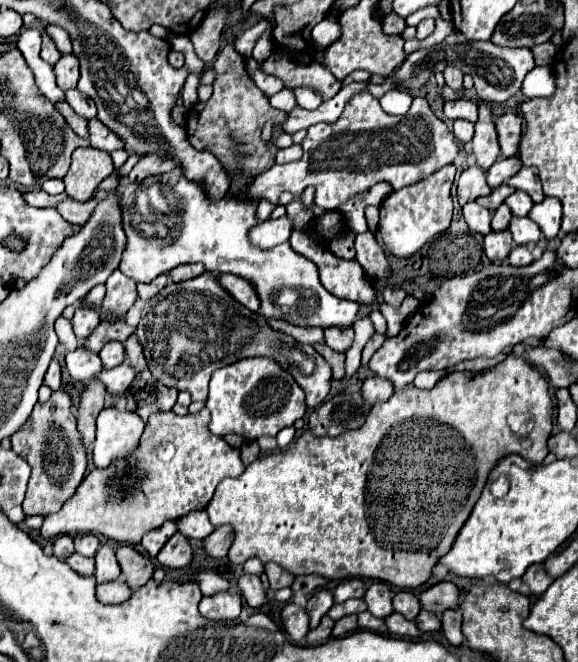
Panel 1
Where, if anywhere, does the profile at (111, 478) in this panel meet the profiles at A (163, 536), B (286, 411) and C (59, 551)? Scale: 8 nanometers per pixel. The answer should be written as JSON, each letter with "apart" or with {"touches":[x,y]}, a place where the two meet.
{"A":{"touches":[156,527]},"B":{"touches":[208,423]},"C":{"touches":[63,534]}}

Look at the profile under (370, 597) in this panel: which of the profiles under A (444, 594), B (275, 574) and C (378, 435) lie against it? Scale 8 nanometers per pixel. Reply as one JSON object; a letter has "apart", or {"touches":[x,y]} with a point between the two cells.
{"A":"apart","B":"apart","C":{"touches":[382,581]}}

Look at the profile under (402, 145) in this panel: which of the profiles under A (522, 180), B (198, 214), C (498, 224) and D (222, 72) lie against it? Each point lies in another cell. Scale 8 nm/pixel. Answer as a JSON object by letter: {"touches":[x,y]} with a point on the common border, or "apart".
{"A":"apart","B":{"touches":[248,199]},"C":"apart","D":{"touches":[265,170]}}

